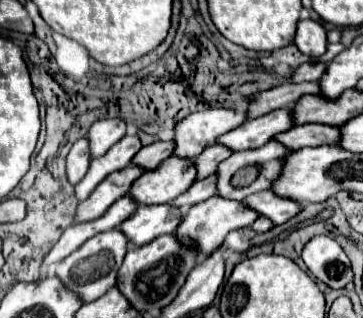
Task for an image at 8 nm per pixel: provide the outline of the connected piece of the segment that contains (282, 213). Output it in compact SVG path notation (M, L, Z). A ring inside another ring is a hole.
M271 189L249 195L249 199L245 199L245 203L249 207L255 207L255 211L259 211L259 215L269 217L275 225L287 223L291 217L299 215L299 211L303 209L297 201L287 199L287 197L279 197Z

